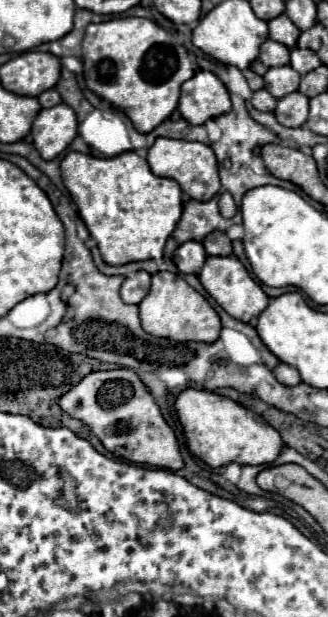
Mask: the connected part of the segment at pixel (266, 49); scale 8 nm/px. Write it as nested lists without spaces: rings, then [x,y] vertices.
[[[267,40],[261,46],[259,60],[267,68],[271,68],[271,66],[285,66],[285,64],[289,64],[289,48],[279,44],[279,42],[275,42],[275,40]]]

